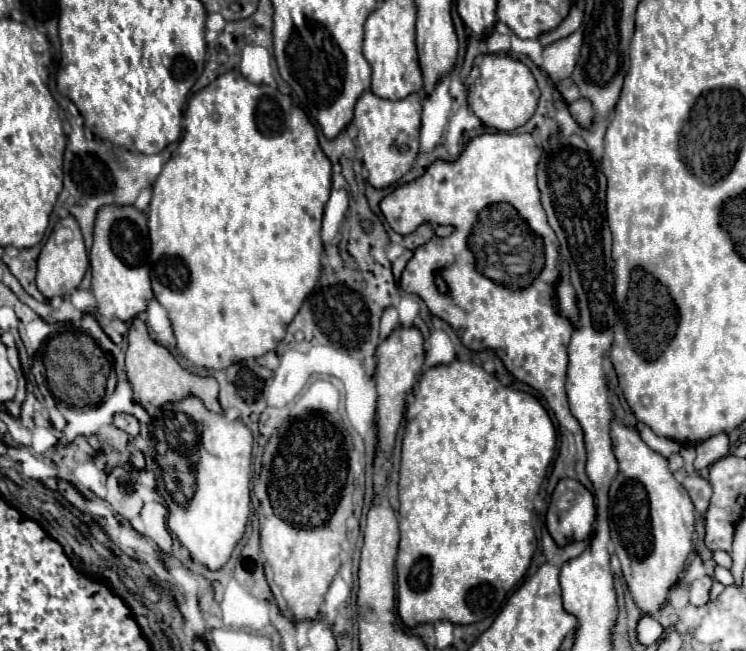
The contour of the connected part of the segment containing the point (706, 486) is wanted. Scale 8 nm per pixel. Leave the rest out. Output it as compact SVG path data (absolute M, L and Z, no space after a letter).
M687 475L683 479L683 487L687 489L695 509L697 509L697 515L703 517L707 513L707 507L709 507L709 499L713 495L713 487L709 483L709 479L701 477L701 475Z

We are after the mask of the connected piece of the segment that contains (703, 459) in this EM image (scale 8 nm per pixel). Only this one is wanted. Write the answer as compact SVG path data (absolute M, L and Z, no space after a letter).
M725 433L713 435L697 445L697 457L695 457L695 469L701 471L715 463L719 457L725 457L729 451L729 439Z

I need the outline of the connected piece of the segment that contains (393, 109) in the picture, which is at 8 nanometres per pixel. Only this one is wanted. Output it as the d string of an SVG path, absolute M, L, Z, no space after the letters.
M363 93L355 105L355 125L357 125L357 145L361 149L363 165L369 173L367 181L381 189L397 183L413 165L419 149L419 127L421 127L421 99L417 93L401 101L389 101Z

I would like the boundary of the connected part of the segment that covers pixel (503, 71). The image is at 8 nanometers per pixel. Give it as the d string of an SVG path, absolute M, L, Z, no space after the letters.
M483 55L479 69L481 75L469 93L469 109L483 125L497 131L515 131L517 127L523 127L533 117L539 101L539 89L531 71L509 55Z

